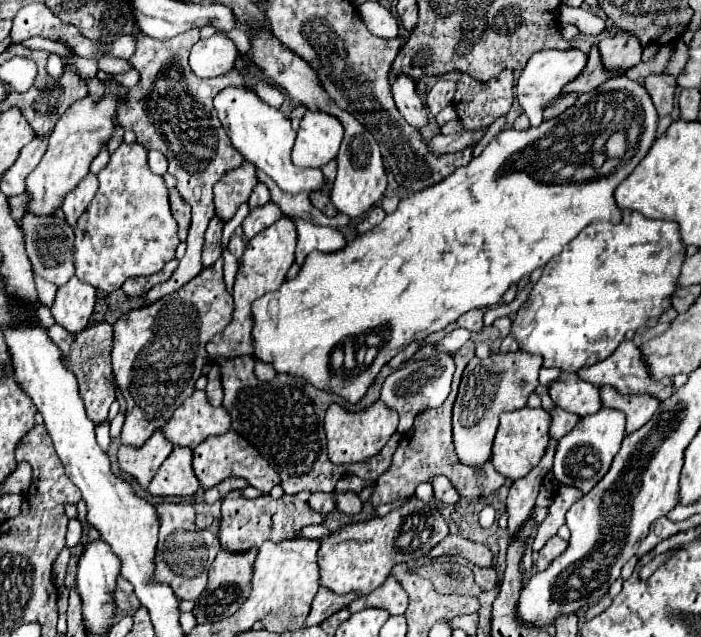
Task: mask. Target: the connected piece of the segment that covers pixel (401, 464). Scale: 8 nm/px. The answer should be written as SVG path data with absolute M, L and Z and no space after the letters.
M468 340L460 350L454 352L455 372L452 392L448 394L448 398L446 398L446 402L442 406L424 410L422 414L418 414L418 418L414 420L414 426L410 428L410 432L406 436L402 434L400 446L398 446L398 450L394 454L394 464L382 476L378 476L378 480L374 482L374 492L370 496L372 506L390 504L390 502L396 502L398 498L412 496L414 488L420 482L430 482L432 476L436 476L436 474L446 476L452 482L452 486L458 490L458 494L462 494L462 496L486 496L486 494L490 494L494 490L498 490L504 484L506 478L500 472L494 470L490 460L486 464L482 464L480 468L466 466L466 464L462 464L458 460L454 444L452 444L452 420L450 420L452 406L454 406L454 400L456 400L466 364L475 355L475 348L476 342Z

